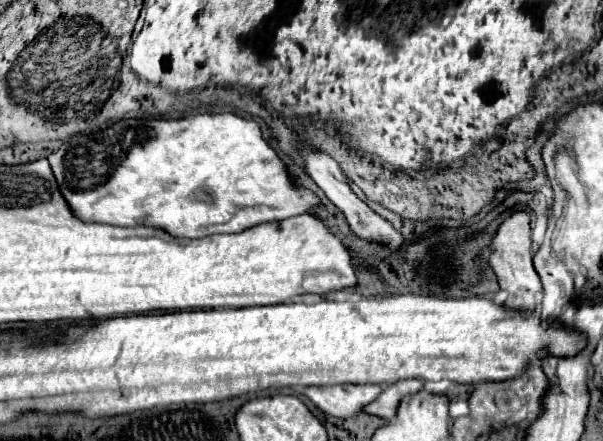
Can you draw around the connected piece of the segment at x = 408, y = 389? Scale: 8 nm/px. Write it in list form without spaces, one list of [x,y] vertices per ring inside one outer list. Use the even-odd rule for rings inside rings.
[[[400,380],[396,384],[390,384],[384,388],[382,396],[378,396],[378,400],[374,400],[374,404],[370,404],[370,408],[366,408],[366,412],[376,414],[376,416],[386,418],[386,420],[392,420],[398,412],[402,398],[416,394],[422,388],[424,388],[422,380]]]

